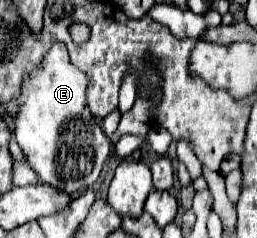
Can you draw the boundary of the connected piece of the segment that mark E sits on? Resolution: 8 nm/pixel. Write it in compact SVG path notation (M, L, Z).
M54 42L40 66L24 78L22 90L16 98L16 142L40 182L56 186L58 190L64 190L64 194L76 194L92 186L112 150L110 138L102 132L88 108L86 86L88 78L82 70L70 64L66 44Z

